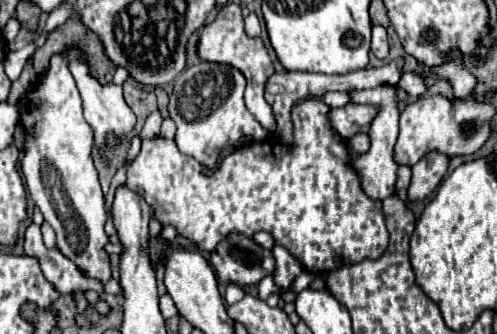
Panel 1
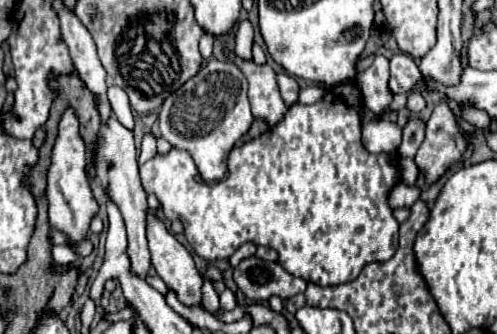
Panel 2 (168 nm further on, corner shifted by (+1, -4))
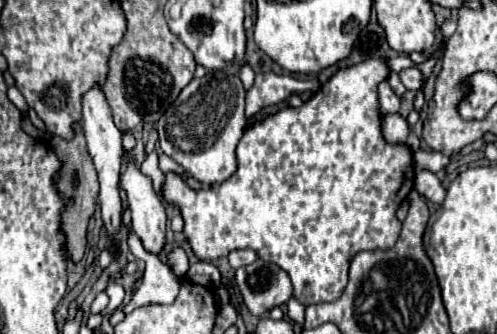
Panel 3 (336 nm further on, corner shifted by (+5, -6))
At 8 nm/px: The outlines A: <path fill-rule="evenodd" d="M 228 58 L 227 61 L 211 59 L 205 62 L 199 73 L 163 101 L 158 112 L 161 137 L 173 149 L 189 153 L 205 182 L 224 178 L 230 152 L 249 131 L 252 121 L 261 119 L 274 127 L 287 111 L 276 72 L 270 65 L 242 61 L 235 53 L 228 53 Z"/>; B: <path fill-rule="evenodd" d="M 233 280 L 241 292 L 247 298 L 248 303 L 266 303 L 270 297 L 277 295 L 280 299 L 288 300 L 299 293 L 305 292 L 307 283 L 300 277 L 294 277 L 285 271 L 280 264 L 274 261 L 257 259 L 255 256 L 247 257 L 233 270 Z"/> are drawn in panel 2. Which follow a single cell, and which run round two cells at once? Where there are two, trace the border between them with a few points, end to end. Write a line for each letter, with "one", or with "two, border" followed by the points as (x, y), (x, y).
A: two, border (228, 59), (237, 66), (245, 78), (250, 111), (255, 118)
B: one

